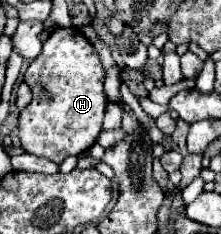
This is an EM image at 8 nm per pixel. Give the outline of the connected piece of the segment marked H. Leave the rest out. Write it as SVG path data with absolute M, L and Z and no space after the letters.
M56 28L44 42L42 54L32 60L24 74L32 88L32 102L20 112L20 142L26 152L62 164L68 156L86 152L102 130L106 110L104 68L96 48L78 28Z

